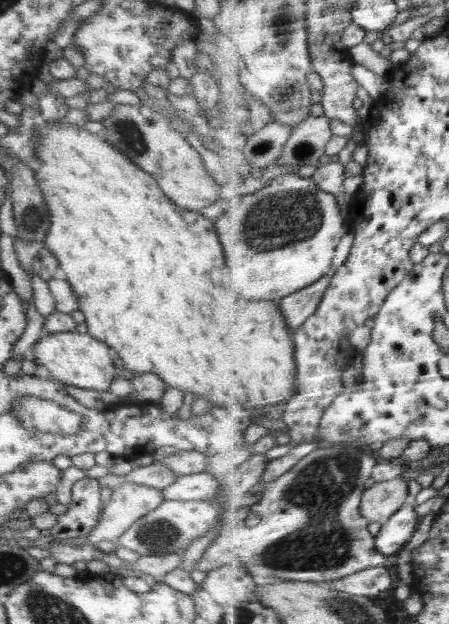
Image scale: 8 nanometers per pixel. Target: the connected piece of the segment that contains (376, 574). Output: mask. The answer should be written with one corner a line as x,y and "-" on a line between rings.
380,566
324,584
332,584
334,588
348,594
354,594
354,596
370,596
376,598
392,588
394,578
392,578
392,572
386,566

